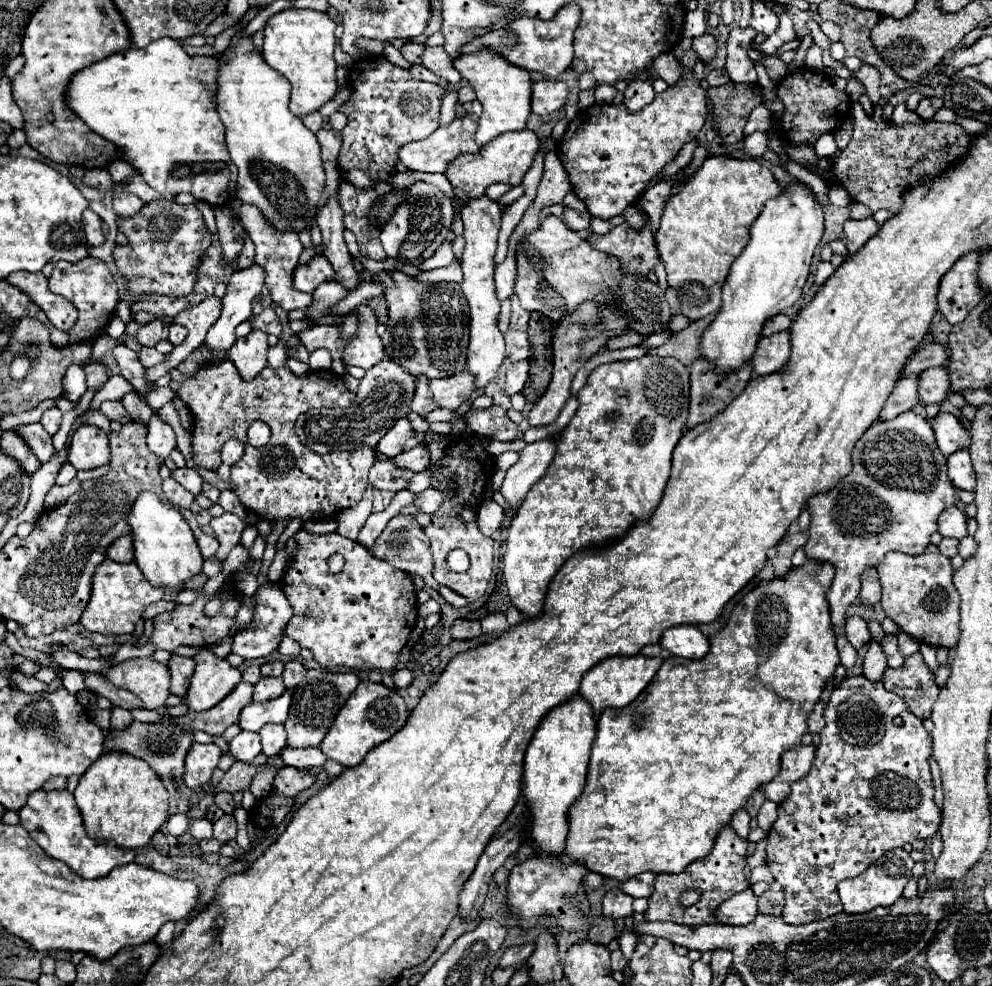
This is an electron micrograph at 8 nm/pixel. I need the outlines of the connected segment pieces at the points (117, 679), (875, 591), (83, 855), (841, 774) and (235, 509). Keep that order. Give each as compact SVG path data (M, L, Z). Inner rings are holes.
M132 658L132 660L126 660L126 662L120 662L120 664L114 664L110 666L108 670L102 672L114 686L122 688L122 690L128 690L132 692L136 698L142 700L144 708L148 710L160 710L166 702L166 698L170 696L170 672L166 668L166 664L160 664L152 658Z
M870 568L870 570L862 572L862 590L860 590L862 604L874 606L876 602L880 602L880 596L882 596L882 586L880 586L876 568Z
M36 790L28 796L26 806L18 812L20 816L20 826L24 826L30 834L30 838L52 858L66 862L78 876L84 878L102 878L106 876L112 868L124 866L134 862L136 852L132 850L122 850L116 844L110 846L98 846L96 840L90 840L86 836L84 824L80 810L76 806L74 796L68 790Z
M866 676L846 678L830 698L824 710L826 726L820 732L820 746L816 748L816 760L812 770L802 780L794 782L790 800L784 800L778 808L778 820L768 834L766 864L780 882L786 896L786 906L782 918L786 924L806 924L814 920L826 920L842 912L842 902L838 898L836 886L844 878L854 878L862 874L870 864L874 864L882 854L892 848L902 848L914 840L932 838L940 826L940 808L934 802L934 780L930 772L932 740L926 732L922 720L914 716L906 702L894 692L886 690L882 682L870 682ZM852 694L866 694L880 710L884 720L884 736L874 746L854 746L840 738L840 728L836 724L836 706ZM902 716L902 726L894 724L894 718Z
M222 490L222 492L220 492L220 500L218 500L218 504L220 504L226 512L236 514L236 516L240 516L242 520L246 520L246 518L248 518L248 510L246 510L246 508L242 508L242 504L240 504L238 496L234 496L234 492L232 492L232 490Z

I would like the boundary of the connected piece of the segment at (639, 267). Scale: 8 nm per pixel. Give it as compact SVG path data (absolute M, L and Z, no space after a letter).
M646 220L646 226L642 226L640 230L634 230L626 222L622 222L606 234L590 232L586 240L592 248L616 256L622 270L632 276L648 278L648 274L656 270L656 264L660 260L650 220Z

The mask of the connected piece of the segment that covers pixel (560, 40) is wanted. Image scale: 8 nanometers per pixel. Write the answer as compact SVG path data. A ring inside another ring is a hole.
M568 4L552 20L538 20L538 18L512 20L502 28L478 36L478 40L470 42L466 48L462 48L462 52L472 54L482 48L488 48L518 68L524 68L528 72L540 72L546 78L558 78L572 64L574 58L572 40L578 20L580 20L580 8L576 4Z

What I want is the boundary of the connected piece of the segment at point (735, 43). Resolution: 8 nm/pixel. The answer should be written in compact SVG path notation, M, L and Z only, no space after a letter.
M750 26L732 28L728 36L728 56L724 66L732 82L756 82L754 62L748 58L748 50L754 38L756 38L756 30Z

